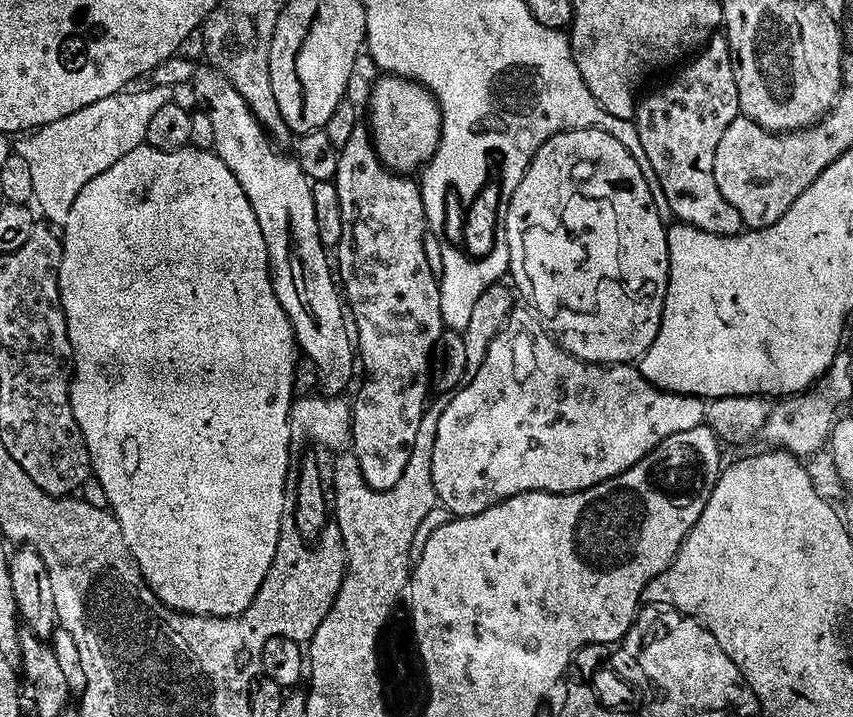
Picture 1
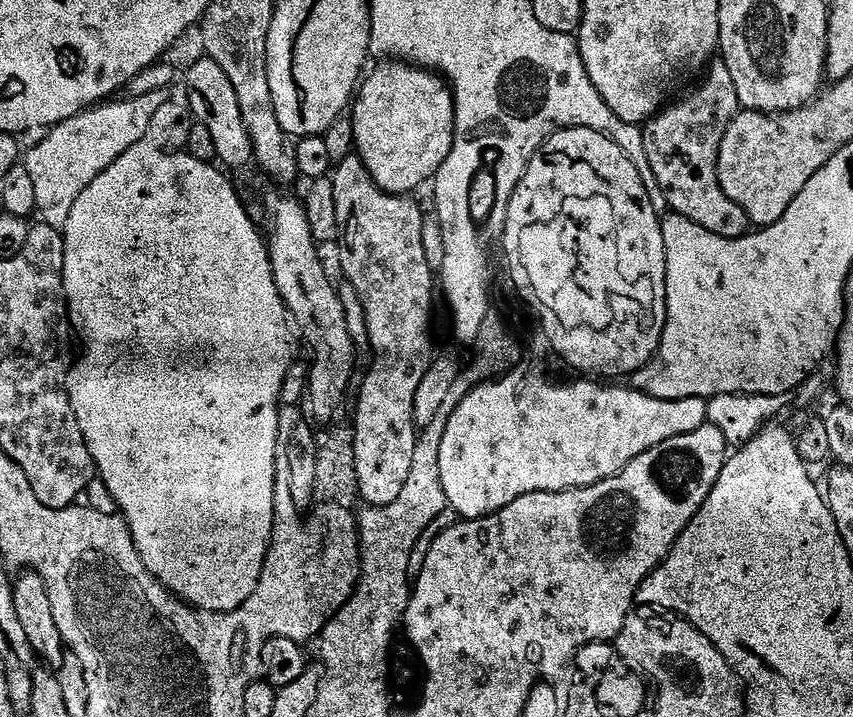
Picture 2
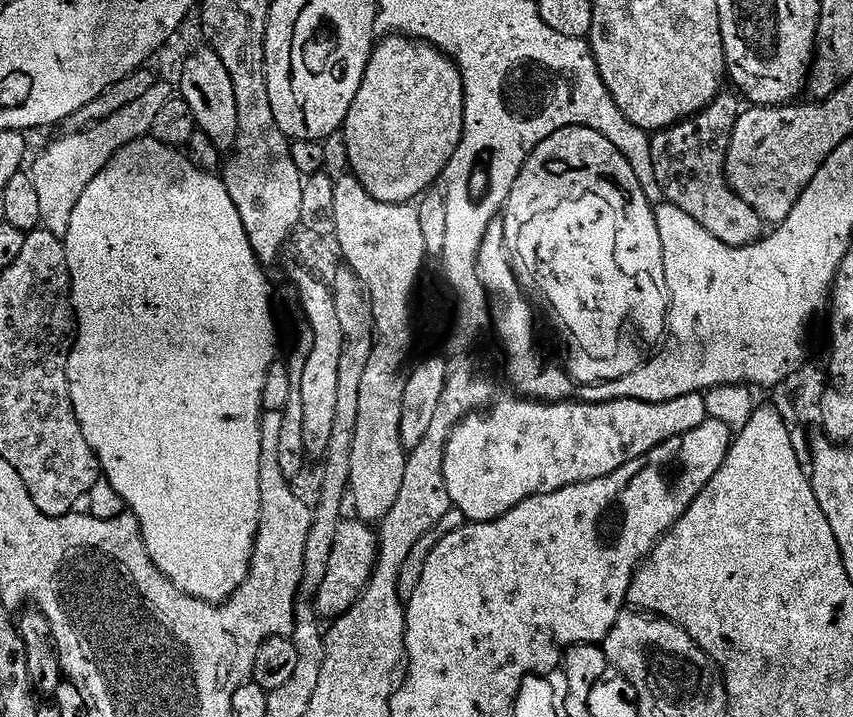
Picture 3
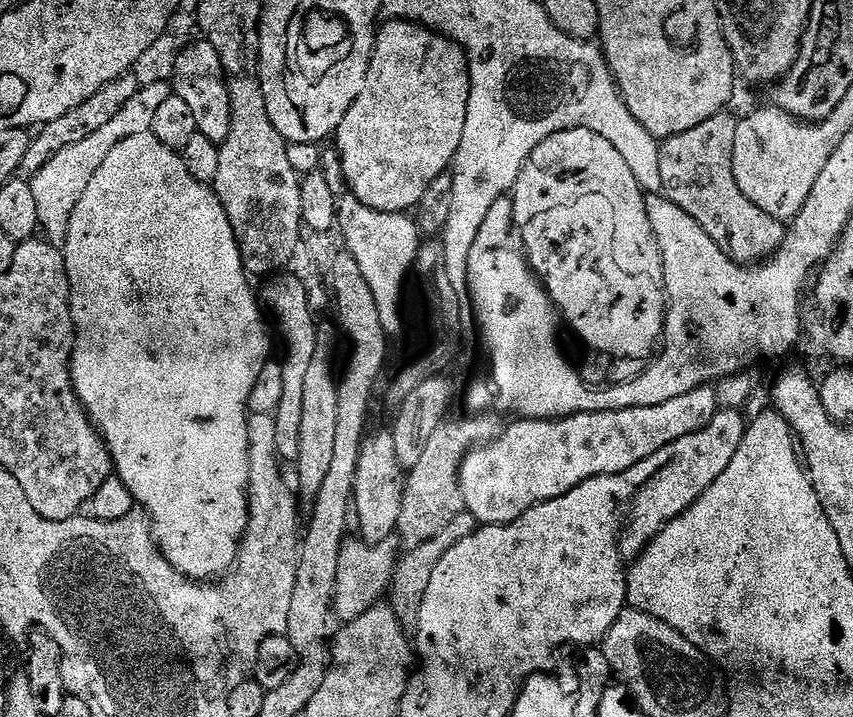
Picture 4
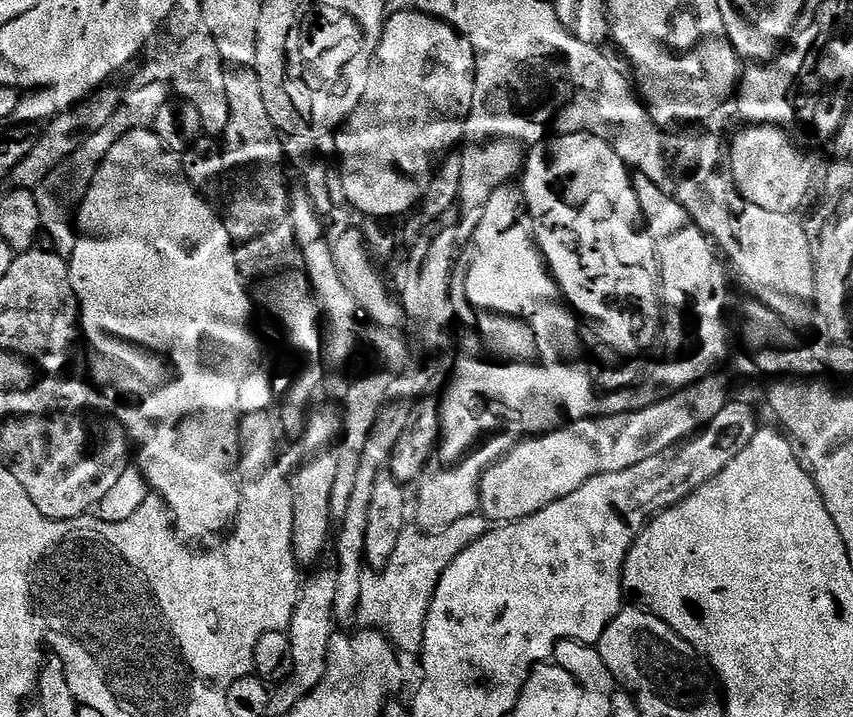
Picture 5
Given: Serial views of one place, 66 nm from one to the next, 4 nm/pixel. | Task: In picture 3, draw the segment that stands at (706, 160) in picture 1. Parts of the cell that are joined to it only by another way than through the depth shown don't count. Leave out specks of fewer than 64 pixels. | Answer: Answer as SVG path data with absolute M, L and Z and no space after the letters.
M728 90L721 91L697 116L655 133L652 136L652 157L661 197L667 203L678 206L678 210L686 210L686 214L690 214L698 226L710 230L718 242L741 248L761 240L766 224L753 208L738 198L724 175L730 138L742 111L741 101L733 96Z

